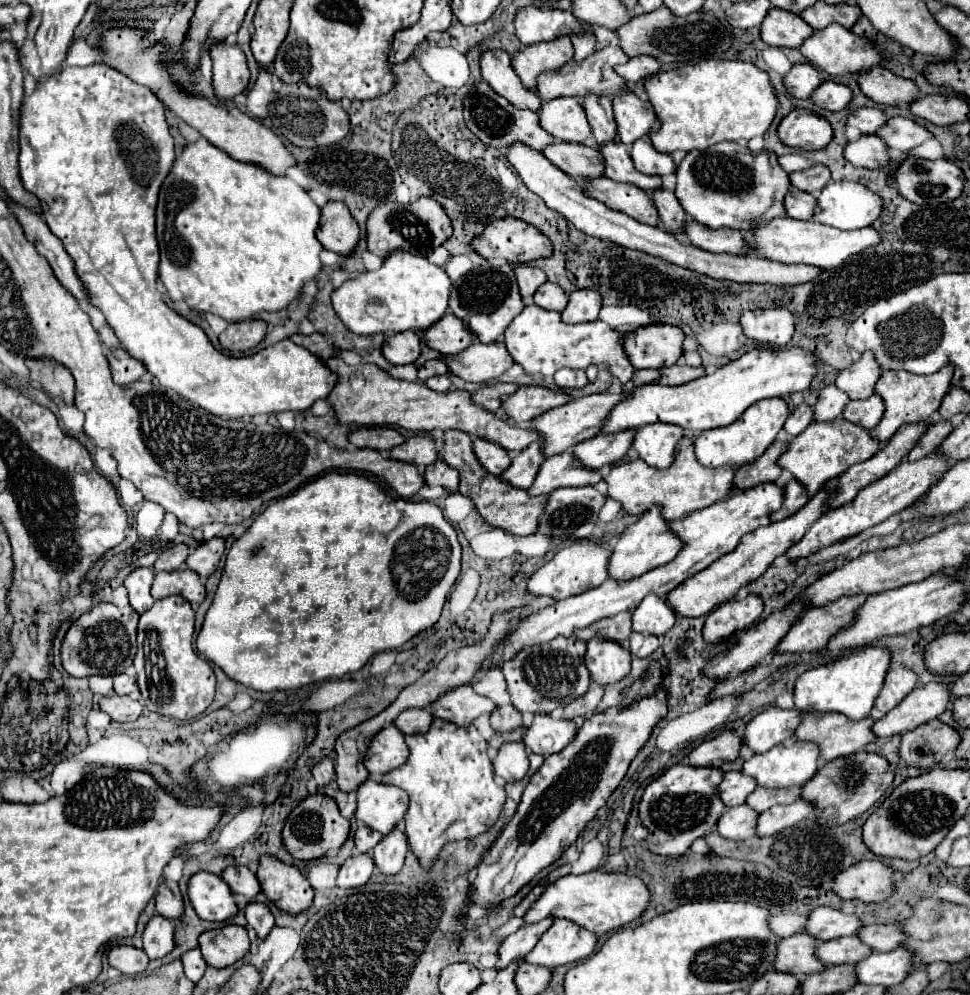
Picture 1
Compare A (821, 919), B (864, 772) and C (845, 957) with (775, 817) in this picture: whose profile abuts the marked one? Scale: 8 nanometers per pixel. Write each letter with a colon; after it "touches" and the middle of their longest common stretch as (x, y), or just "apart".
A: apart
B: touches (811, 803)
C: apart

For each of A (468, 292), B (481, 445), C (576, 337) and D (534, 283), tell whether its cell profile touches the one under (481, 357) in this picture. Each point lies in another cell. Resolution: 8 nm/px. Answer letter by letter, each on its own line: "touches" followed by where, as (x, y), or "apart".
A: touches (490, 341)
B: apart
C: touches (508, 351)
D: apart

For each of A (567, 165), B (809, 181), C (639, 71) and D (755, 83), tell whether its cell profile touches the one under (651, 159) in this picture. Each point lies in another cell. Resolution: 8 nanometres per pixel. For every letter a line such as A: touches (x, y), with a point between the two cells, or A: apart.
A: apart
B: apart
C: apart
D: touches (657, 149)

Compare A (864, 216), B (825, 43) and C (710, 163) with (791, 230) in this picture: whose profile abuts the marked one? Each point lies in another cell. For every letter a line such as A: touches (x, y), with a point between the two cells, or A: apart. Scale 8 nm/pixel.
A: touches (839, 228)
B: apart
C: touches (764, 223)

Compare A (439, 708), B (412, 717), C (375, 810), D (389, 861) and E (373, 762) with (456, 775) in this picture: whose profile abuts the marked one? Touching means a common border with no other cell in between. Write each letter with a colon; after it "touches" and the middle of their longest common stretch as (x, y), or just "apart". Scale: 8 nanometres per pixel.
A: touches (452, 722)
B: touches (421, 733)
C: touches (406, 794)
D: touches (405, 837)
E: touches (406, 759)

